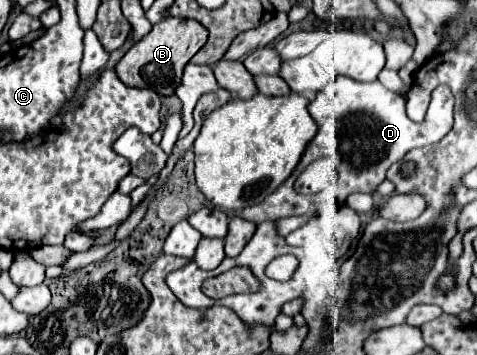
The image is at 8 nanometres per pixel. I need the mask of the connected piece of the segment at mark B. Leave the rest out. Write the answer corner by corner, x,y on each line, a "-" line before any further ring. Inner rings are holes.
169,17
153,25
153,29
137,41
115,65
115,73
129,87
153,89
157,95
173,95
181,83
183,67
207,43
207,29
195,19

